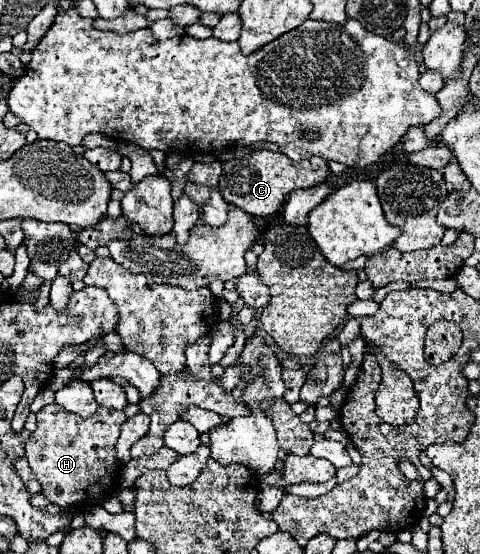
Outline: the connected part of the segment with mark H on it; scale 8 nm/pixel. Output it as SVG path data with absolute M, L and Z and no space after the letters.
M55 403L37 413L37 429L25 443L25 457L41 485L41 493L53 505L85 513L95 505L101 505L109 493L119 487L121 463L115 455L115 443L125 419L127 415L123 411L105 407L97 407L93 417L83 419Z

